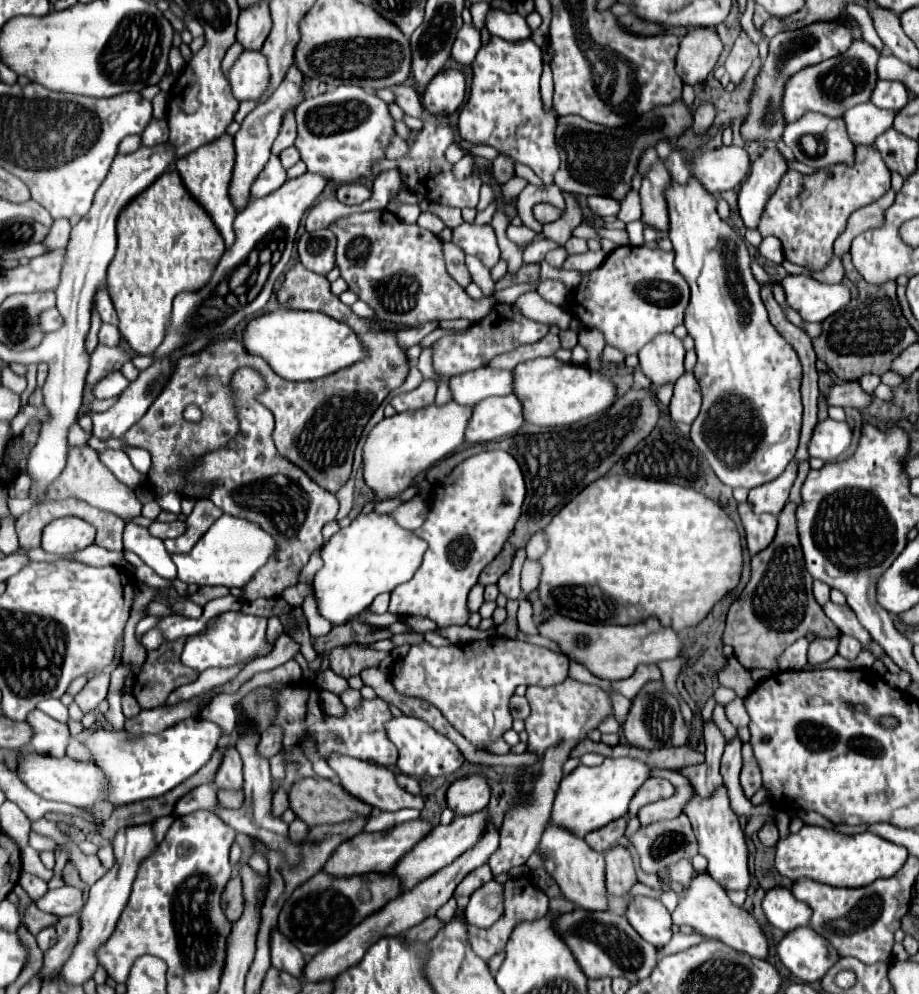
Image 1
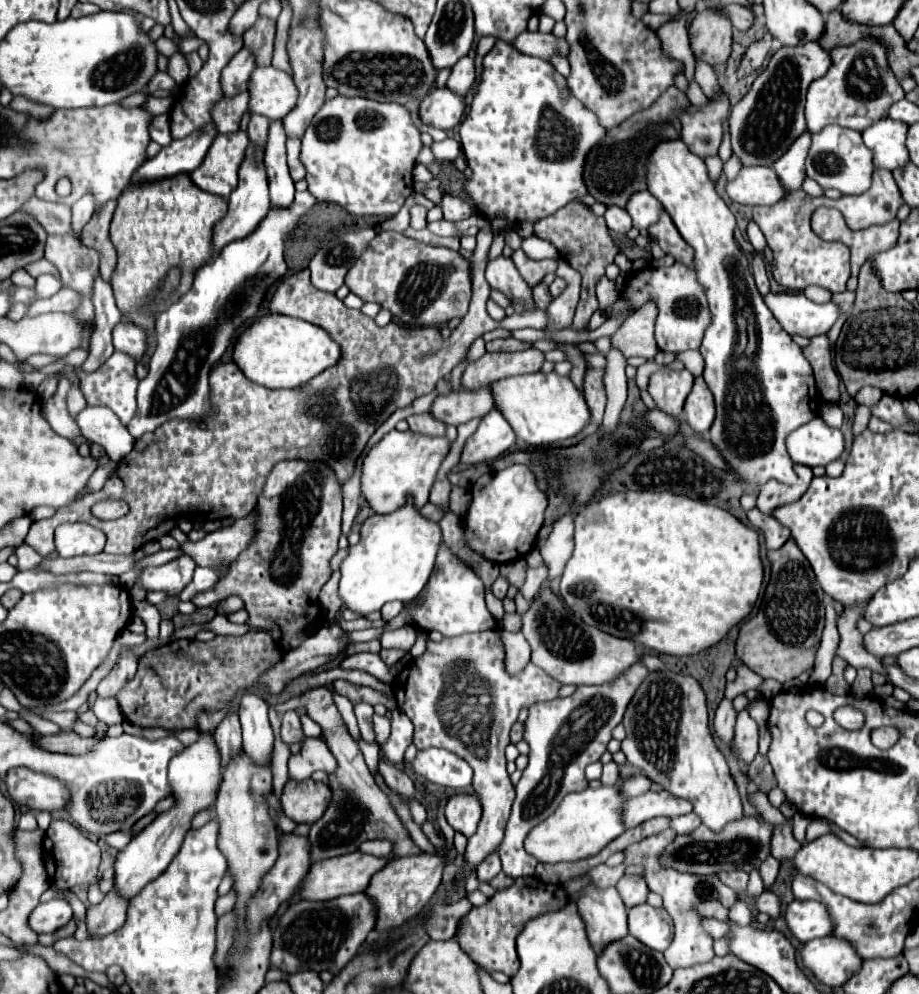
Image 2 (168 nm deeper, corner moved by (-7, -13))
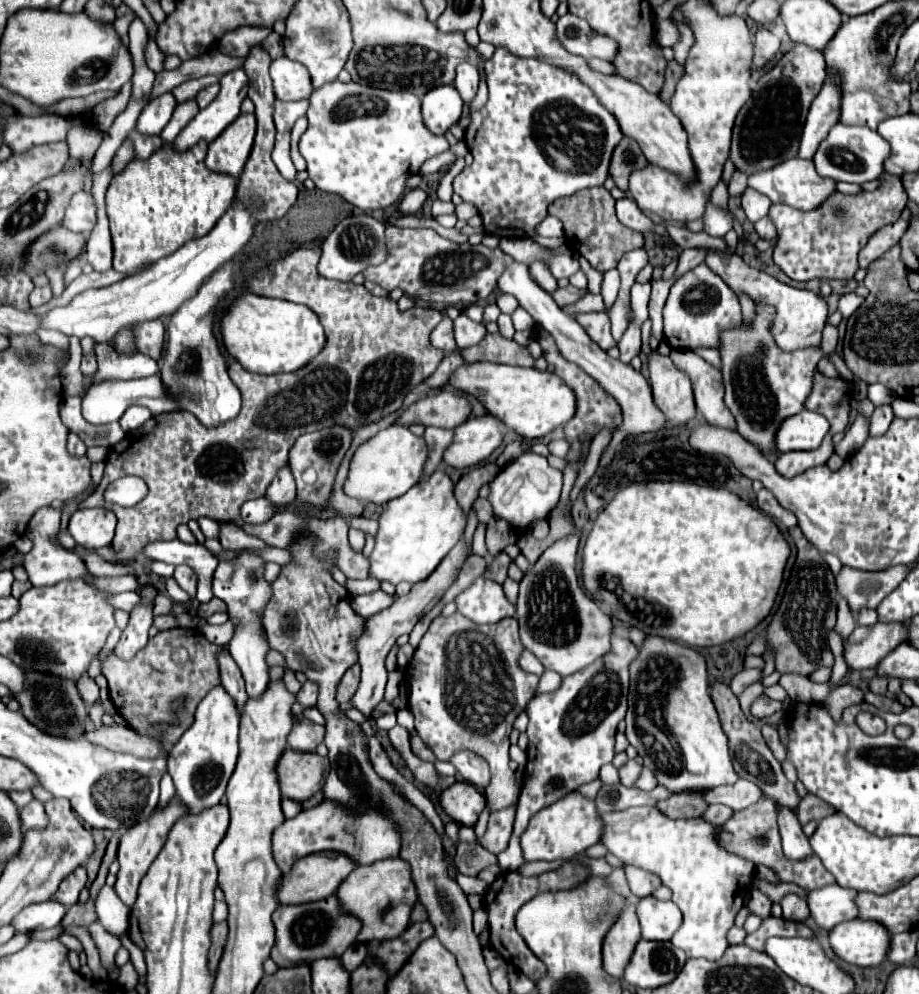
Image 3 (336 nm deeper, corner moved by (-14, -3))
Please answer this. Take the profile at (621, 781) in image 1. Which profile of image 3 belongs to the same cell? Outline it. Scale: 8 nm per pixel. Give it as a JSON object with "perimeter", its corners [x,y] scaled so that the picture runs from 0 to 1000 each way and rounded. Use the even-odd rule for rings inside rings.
{"perimeter":[[[620,797],[612,805],[598,809],[596,813],[590,813],[590,817],[583,817],[577,823],[572,837],[568,837],[566,841],[566,851],[572,867],[620,865],[629,859],[635,859],[638,853],[651,849],[653,841],[655,841],[655,825],[649,817],[646,805],[635,803],[629,797]]]}

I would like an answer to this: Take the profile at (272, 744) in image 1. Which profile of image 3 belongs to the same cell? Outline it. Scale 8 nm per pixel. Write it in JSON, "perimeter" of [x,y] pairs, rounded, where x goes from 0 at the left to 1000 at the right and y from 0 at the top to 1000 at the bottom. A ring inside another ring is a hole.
{"perimeter":[[[333,684],[324,696],[324,706],[331,710],[344,710],[346,706],[346,688],[339,684]]]}

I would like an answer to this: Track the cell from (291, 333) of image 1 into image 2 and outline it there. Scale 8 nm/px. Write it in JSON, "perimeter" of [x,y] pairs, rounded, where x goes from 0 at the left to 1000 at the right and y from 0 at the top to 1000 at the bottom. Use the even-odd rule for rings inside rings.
{"perimeter":[[[291,316],[267,332],[254,352],[256,366],[264,376],[288,390],[321,390],[334,386],[351,372],[365,368],[371,360],[369,346],[356,334],[332,322],[306,316]]]}

